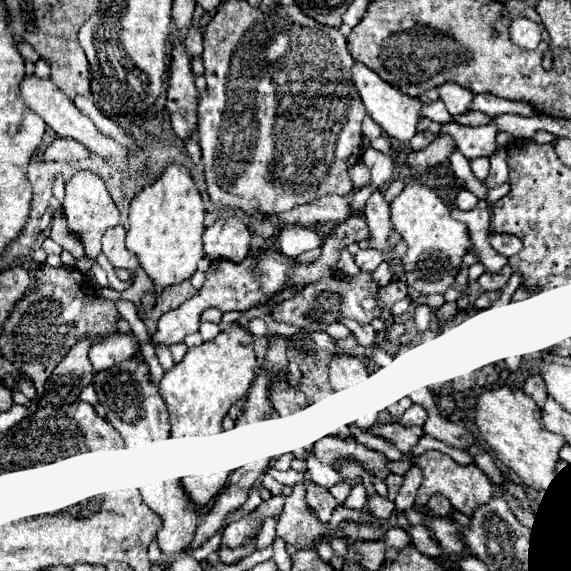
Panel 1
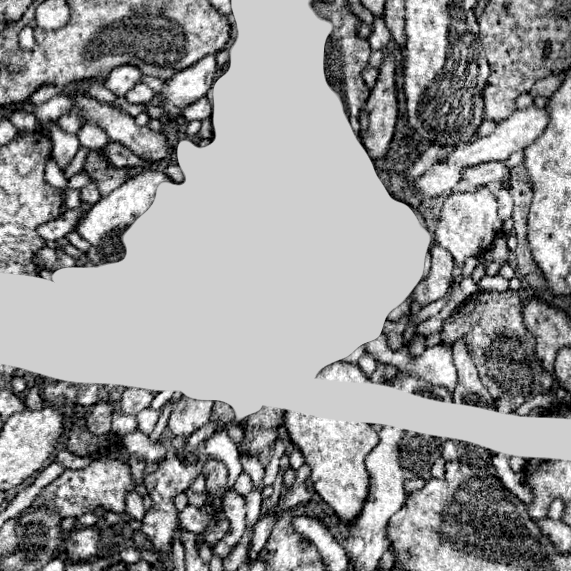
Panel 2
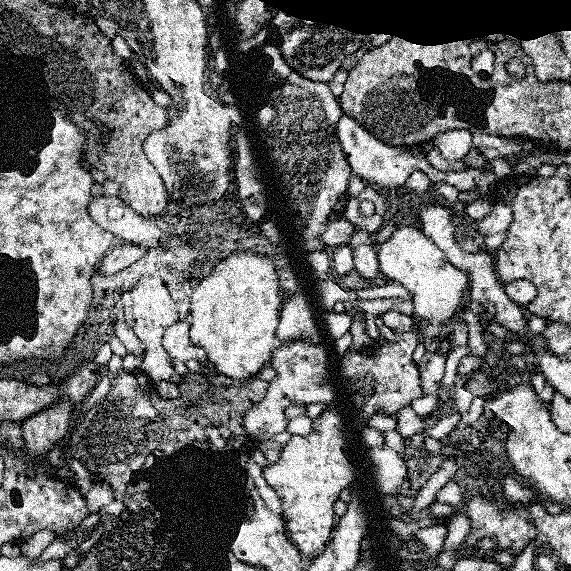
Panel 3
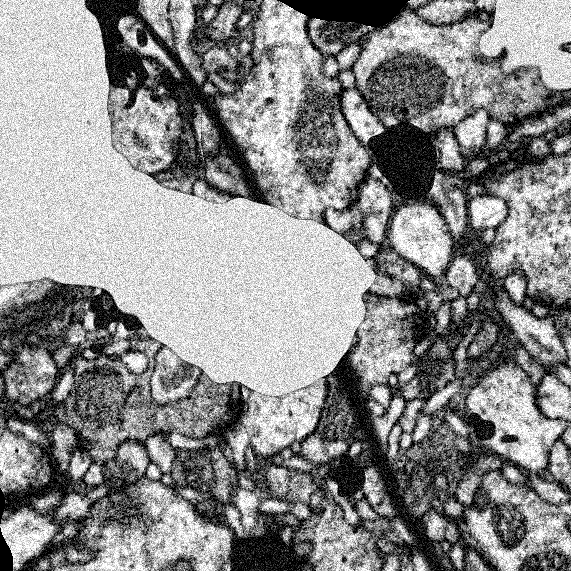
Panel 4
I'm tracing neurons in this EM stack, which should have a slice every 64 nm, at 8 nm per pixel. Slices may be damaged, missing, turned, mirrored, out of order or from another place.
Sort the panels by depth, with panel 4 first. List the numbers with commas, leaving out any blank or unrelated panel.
4, 3, 1, 2

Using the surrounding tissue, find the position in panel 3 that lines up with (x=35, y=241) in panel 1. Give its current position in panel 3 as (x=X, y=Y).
(x=99, y=343)

